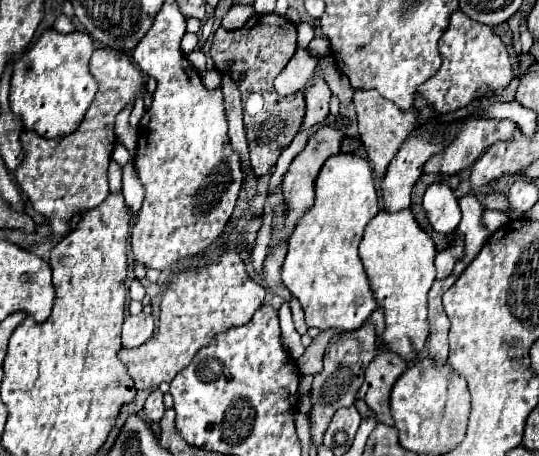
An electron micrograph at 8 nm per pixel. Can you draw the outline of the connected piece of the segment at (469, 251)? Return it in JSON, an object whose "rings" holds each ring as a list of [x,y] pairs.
{"rings":[[[465,194],[459,200],[459,208],[463,212],[463,218],[459,222],[459,228],[455,230],[455,238],[463,238],[463,256],[457,262],[469,264],[473,256],[483,248],[483,244],[489,238],[489,230],[483,224],[483,206],[479,204],[477,196]]]}

